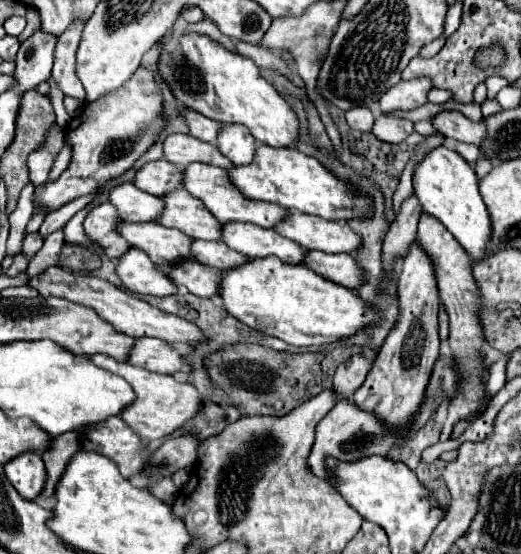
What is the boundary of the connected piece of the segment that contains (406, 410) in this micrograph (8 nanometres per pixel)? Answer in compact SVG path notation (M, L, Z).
M413 244L409 254L403 258L401 274L397 280L397 300L399 300L399 316L385 338L383 346L377 352L373 368L367 374L367 380L357 388L353 402L363 410L375 412L385 424L397 428L399 432L407 428L413 414L419 410L423 400L425 386L429 382L433 364L439 356L439 334L437 334L437 284L431 260L425 252Z

